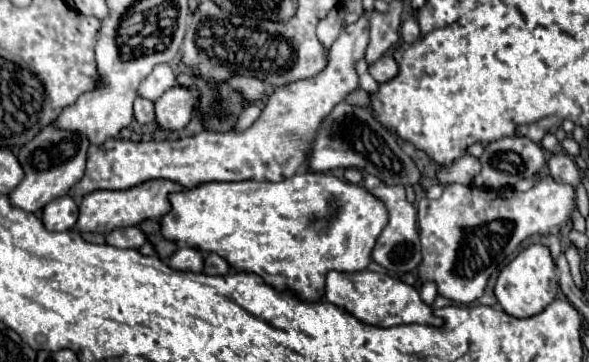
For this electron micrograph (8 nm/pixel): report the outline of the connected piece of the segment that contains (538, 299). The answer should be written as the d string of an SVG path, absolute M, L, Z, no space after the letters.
M530 245L522 253L518 253L516 259L512 259L498 275L494 295L500 303L500 307L518 319L526 319L532 315L542 313L556 297L558 293L558 279L556 279L556 267L550 257L548 247L544 245Z

